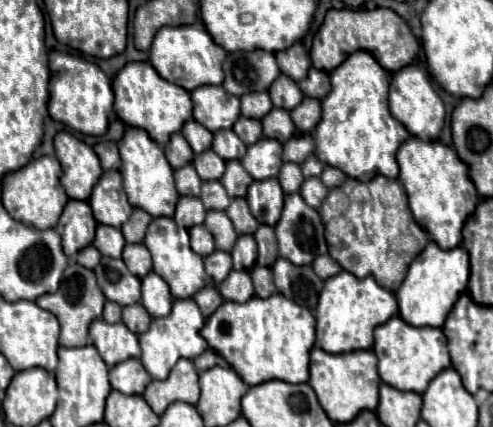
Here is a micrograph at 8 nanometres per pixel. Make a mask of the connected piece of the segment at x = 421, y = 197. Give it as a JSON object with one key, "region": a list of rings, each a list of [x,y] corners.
{"region":[[[409,137],[397,151],[399,181],[407,191],[409,209],[415,221],[425,229],[431,241],[443,249],[453,249],[461,243],[461,229],[465,219],[475,211],[477,191],[471,183],[467,165],[457,157],[455,149],[441,141],[423,141]]]}

